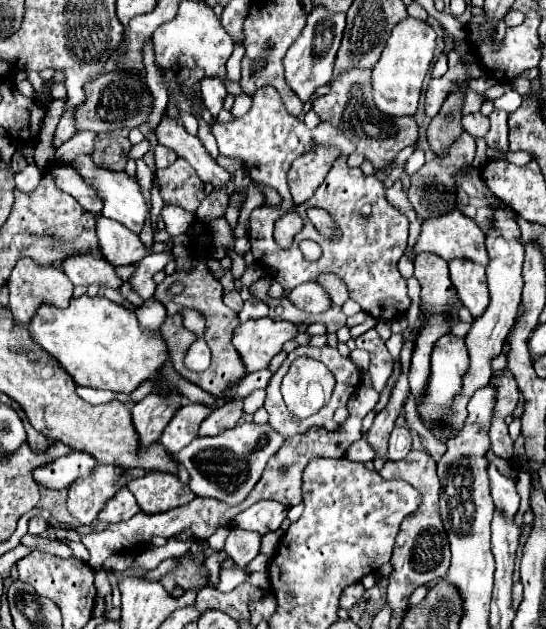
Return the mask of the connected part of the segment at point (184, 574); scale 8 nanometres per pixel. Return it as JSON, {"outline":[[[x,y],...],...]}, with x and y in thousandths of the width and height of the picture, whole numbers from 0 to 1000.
{"outline":[[[342,882],[321,889],[328,892],[328,898],[313,908],[313,914],[295,917],[295,930],[302,933],[310,949],[317,949],[317,936],[332,936],[335,943],[339,940],[361,943],[364,936],[383,930],[383,908],[372,892],[357,892]]]}

